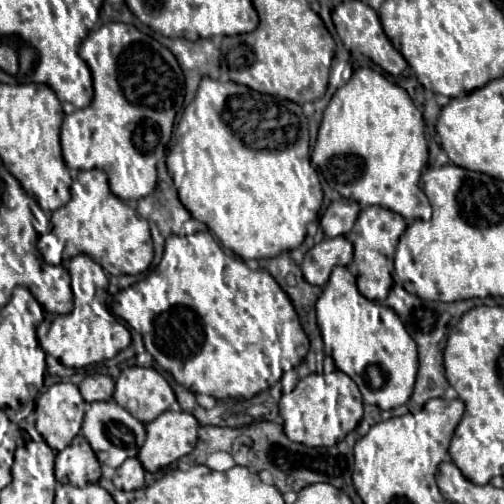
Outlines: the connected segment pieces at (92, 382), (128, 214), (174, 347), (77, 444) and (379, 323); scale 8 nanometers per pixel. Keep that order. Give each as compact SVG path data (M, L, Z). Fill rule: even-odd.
M90 375L80 383L80 393L84 401L108 401L114 393L114 381L106 375Z
M102 169L80 171L80 173L78 173L78 177L76 177L76 181L72 183L70 191L72 191L72 199L70 199L70 203L68 203L68 205L64 205L64 207L60 207L60 209L56 209L56 211L51 214L50 228L52 229L44 234L48 235L48 233L52 233L50 237L56 237L56 239L58 239L58 241L64 245L64 249L62 249L62 261L68 261L68 259L83 253L84 255L90 255L94 261L98 261L98 265L102 265L102 269L104 269L104 271L110 275L138 275L146 271L149 268L150 263L152 263L152 255L154 255L154 253L152 253L152 237L150 237L150 227L148 227L148 221L146 221L142 215L138 215L138 211L136 211L136 209L132 209L130 205L126 205L126 203L124 203L120 197L116 197L116 195L110 191L106 173L104 173Z
M208 231L168 237L162 261L146 279L114 295L112 313L144 337L148 353L162 369L170 371L180 385L192 393L206 393L216 399L252 399L280 381L284 371L298 367L308 353L308 337L286 291L266 269L252 271L242 259L226 255Z
M76 435L72 443L56 455L56 479L58 483L70 483L76 487L98 483L102 477L100 463L84 435Z
M348 267L332 269L320 299L316 301L318 327L328 355L340 371L352 377L364 401L378 405L380 409L404 405L412 395L418 372L416 343L406 333L402 321L398 321L398 315L390 315L390 311L390 307L360 295L356 277L348 271Z

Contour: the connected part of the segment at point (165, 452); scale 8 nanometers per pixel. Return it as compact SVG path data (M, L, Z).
M164 411L146 423L146 441L138 453L144 469L156 473L182 455L188 455L198 441L198 427L198 421L186 411Z

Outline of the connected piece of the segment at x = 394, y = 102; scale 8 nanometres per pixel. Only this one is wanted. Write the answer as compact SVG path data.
M364 67L356 69L346 85L342 85L330 99L312 151L312 163L320 169L326 183L336 189L342 197L354 199L360 205L380 205L406 219L424 219L432 215L430 201L422 193L418 181L422 167L428 161L428 145L424 137L422 113L412 103L406 89L388 81L380 71Z

